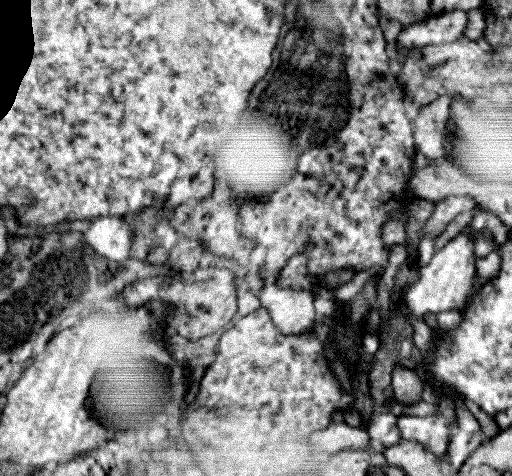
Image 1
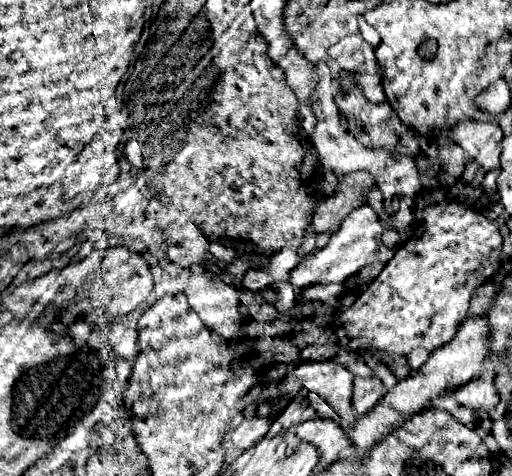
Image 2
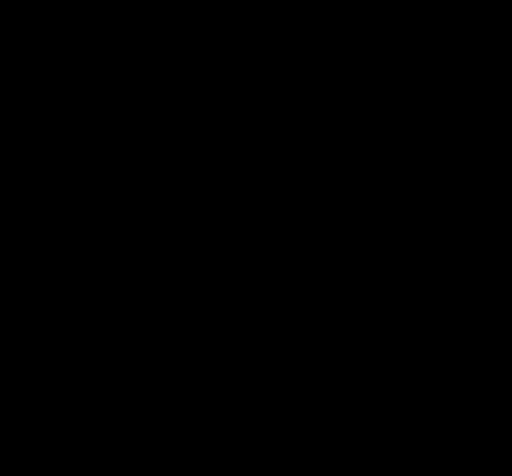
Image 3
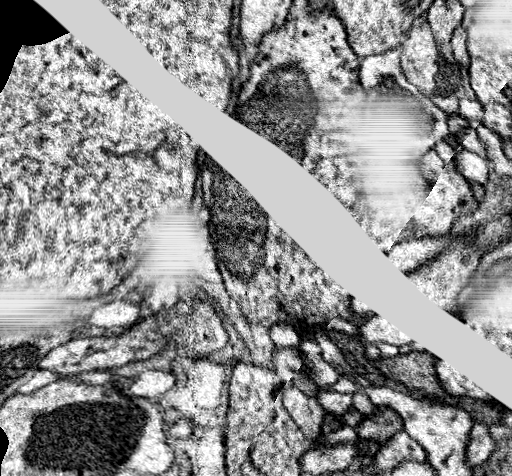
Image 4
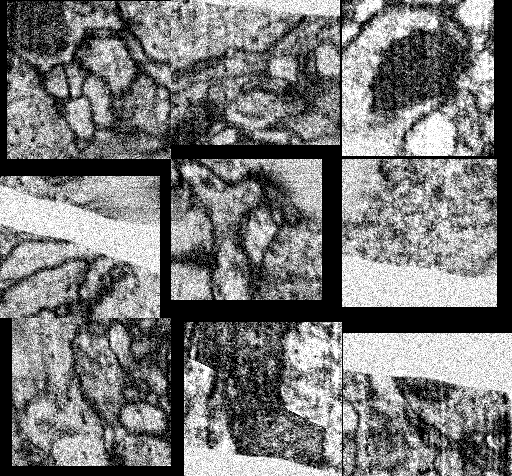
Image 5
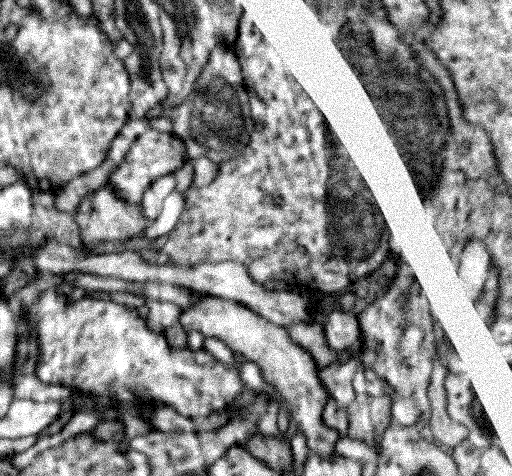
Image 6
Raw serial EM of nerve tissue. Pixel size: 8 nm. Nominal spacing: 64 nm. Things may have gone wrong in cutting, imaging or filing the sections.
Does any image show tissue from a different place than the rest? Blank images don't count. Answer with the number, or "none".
none

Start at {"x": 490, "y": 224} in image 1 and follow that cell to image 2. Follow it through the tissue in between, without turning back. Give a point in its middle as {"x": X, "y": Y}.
{"x": 376, "y": 200}

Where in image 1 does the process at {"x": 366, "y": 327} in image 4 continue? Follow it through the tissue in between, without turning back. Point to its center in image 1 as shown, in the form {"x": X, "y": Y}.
{"x": 448, "y": 282}

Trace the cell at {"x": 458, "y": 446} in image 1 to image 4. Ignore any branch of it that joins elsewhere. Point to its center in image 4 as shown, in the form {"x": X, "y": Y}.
{"x": 481, "y": 446}

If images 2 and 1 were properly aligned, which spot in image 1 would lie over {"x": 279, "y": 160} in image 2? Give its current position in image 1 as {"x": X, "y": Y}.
{"x": 382, "y": 193}

